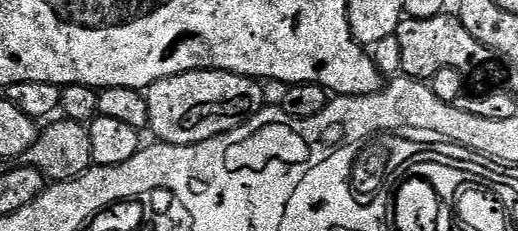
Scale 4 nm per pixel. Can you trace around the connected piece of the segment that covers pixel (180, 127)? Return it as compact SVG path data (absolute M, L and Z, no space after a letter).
M189 70L154 82L145 97L150 117L149 129L160 142L191 146L227 134L264 109L261 81L227 70Z

